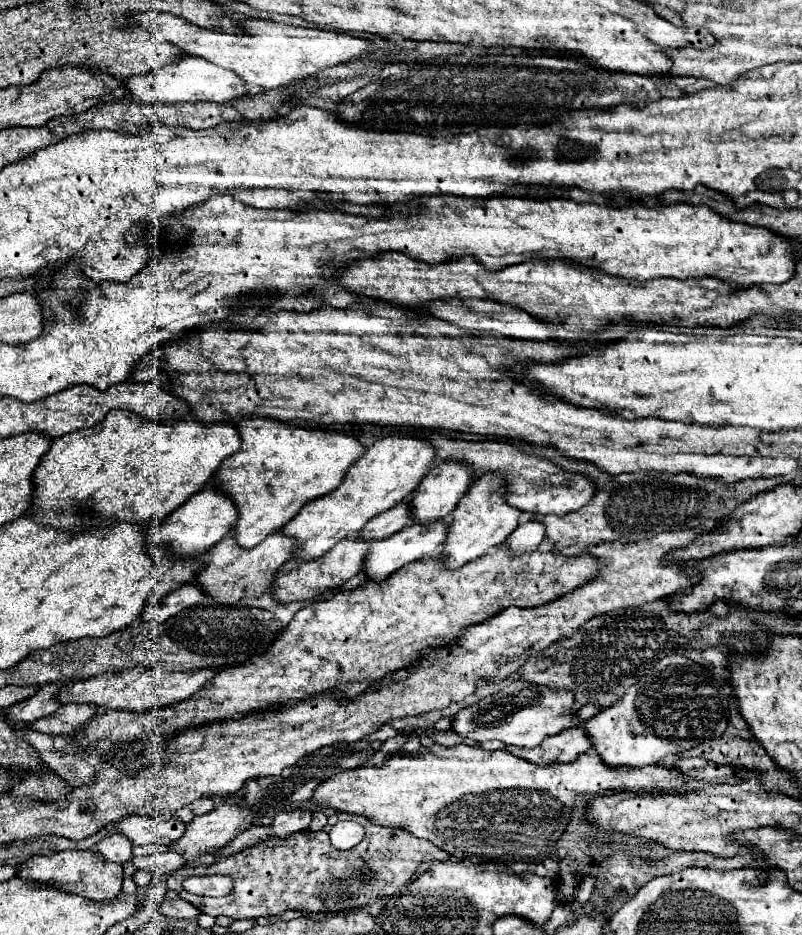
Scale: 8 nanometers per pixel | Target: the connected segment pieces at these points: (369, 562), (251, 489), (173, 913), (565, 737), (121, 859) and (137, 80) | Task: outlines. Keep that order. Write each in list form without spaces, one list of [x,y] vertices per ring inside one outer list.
[[[437,519],[437,521],[425,523],[425,525],[413,523],[411,527],[405,527],[403,531],[397,531],[395,535],[389,535],[387,539],[375,539],[371,543],[371,551],[367,553],[363,569],[373,581],[381,581],[389,573],[393,573],[413,561],[419,561],[423,557],[439,557],[443,553],[443,545],[447,541],[447,531],[449,531],[449,527],[445,525],[445,521]]]
[[[259,415],[241,419],[237,427],[243,447],[223,461],[215,473],[215,485],[235,499],[239,511],[235,537],[245,549],[285,527],[303,503],[339,487],[347,469],[367,451],[367,445],[345,429],[302,427]]]
[[[177,897],[177,899],[165,899],[159,907],[159,913],[167,915],[167,917],[175,917],[175,919],[197,919],[201,913],[195,905],[187,903],[185,899]]]
[[[573,727],[573,729],[563,729],[561,733],[547,737],[535,749],[509,745],[507,751],[511,751],[517,757],[523,757],[527,761],[539,763],[539,765],[547,765],[553,761],[569,763],[569,761],[577,759],[577,755],[593,751],[593,741],[591,741],[591,737],[587,737],[587,731],[583,727]]]
[[[111,833],[105,839],[101,839],[97,843],[97,849],[105,859],[115,861],[115,863],[125,863],[125,861],[131,861],[131,857],[133,857],[133,853],[131,853],[133,845],[129,843],[127,837],[123,837],[119,833]]]
[[[185,55],[183,59],[165,65],[161,69],[149,71],[145,75],[133,75],[125,81],[125,87],[129,97],[133,97],[133,101],[141,101],[147,105],[155,105],[155,103],[175,105],[175,103],[201,103],[201,101],[227,103],[247,93],[245,83],[239,79],[239,75],[191,55]]]

